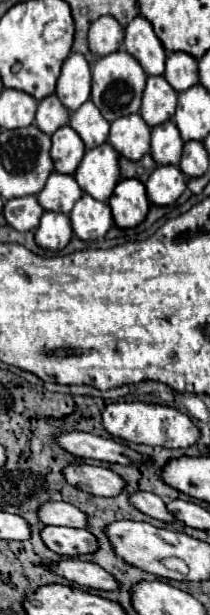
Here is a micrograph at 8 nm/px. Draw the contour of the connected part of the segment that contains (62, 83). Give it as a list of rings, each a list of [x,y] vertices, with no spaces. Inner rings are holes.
[[[71,53],[63,63],[55,95],[59,97],[63,107],[67,107],[67,111],[73,113],[89,99],[89,91],[91,91],[89,63],[81,53]]]

